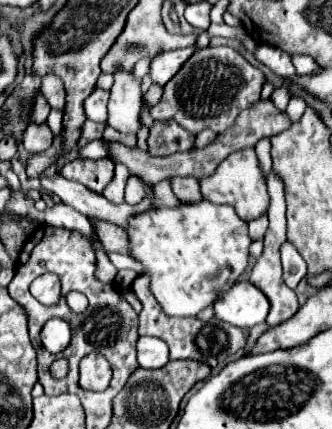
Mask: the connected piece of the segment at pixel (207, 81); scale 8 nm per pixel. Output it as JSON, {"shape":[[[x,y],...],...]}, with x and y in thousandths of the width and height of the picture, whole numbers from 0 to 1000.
{"shape":[[[620,110],[590,119],[548,161],[494,198],[488,231],[452,249],[458,277],[524,277],[554,301],[602,310],[639,301],[645,310],[675,310],[717,273],[717,263],[783,231],[789,203],[801,193],[795,170],[747,147],[723,124],[693,110]]]}

